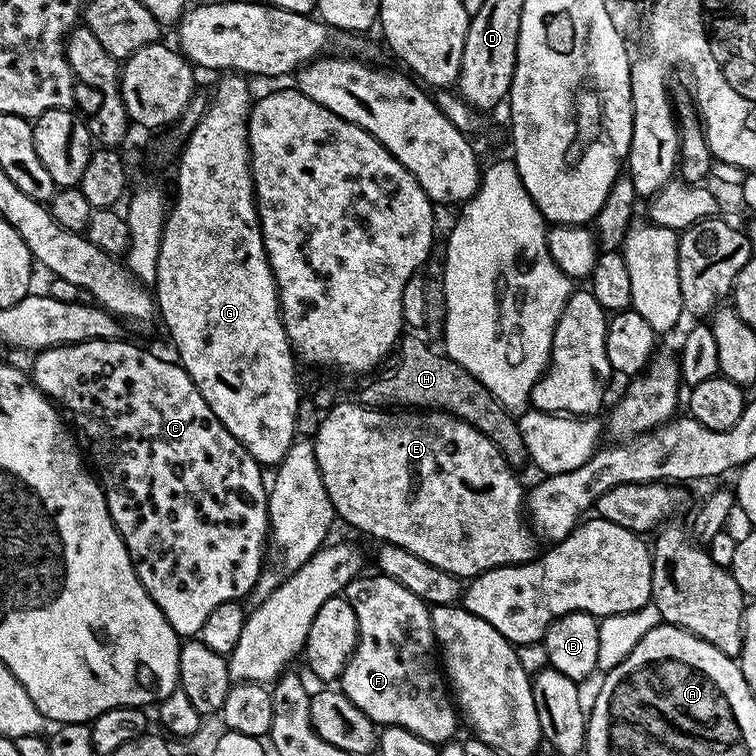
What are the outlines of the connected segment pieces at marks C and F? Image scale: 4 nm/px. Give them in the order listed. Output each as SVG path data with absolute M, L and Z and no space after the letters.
M127 339L118 340L87 340L77 344L59 344L56 348L46 348L43 352L35 353L36 360L30 367L30 379L36 385L36 389L47 396L53 404L59 406L66 413L100 486L104 490L104 497L110 510L110 518L122 538L126 542L128 553L132 559L134 570L142 582L142 586L150 594L150 598L162 610L166 622L170 622L172 629L181 638L195 637L203 629L203 624L218 606L222 603L234 603L243 601L255 588L257 580L262 575L260 567L264 564L264 540L269 539L268 526L268 488L262 473L262 465L248 453L222 426L222 422L210 410L206 398L194 386L194 382L181 368L179 363L163 360L136 344L127 344Z
M361 574L348 583L347 591L358 618L358 642L338 687L373 724L393 724L431 744L447 744L457 735L458 708L438 663L429 605L418 594L410 594L394 577L375 575Z

